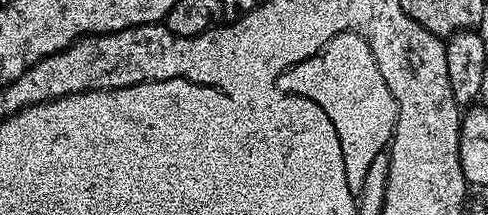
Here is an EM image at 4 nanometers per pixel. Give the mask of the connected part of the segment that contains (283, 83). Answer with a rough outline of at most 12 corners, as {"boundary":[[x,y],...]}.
{"boundary":[[338,33],[276,87],[316,101],[348,189],[389,148],[396,97],[370,43]]}

